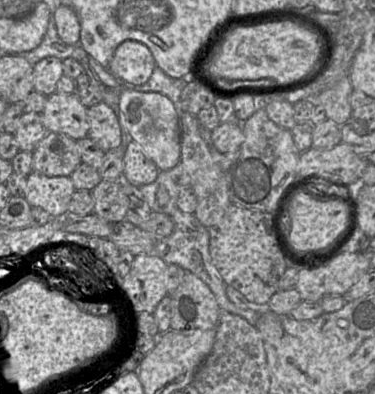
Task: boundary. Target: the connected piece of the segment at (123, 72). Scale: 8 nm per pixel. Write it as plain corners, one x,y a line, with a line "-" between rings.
135,40
119,44
108,66
109,71
128,86
145,84
155,68
156,62
150,49

